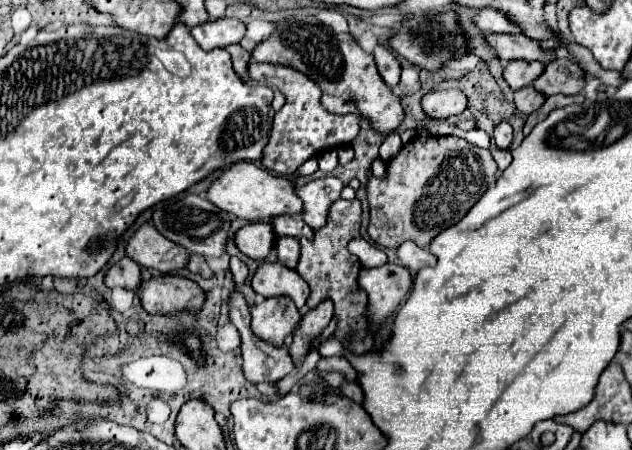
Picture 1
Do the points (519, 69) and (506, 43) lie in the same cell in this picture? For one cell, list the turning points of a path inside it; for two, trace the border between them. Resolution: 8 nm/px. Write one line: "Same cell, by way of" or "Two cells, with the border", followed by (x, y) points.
Two cells, with the border (505, 62), (512, 60), (537, 60), (545, 63)

